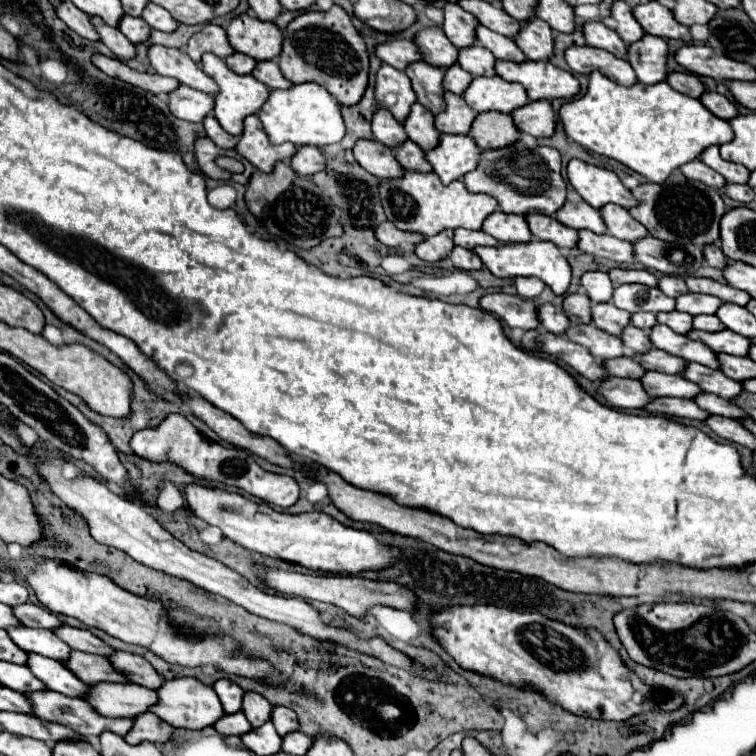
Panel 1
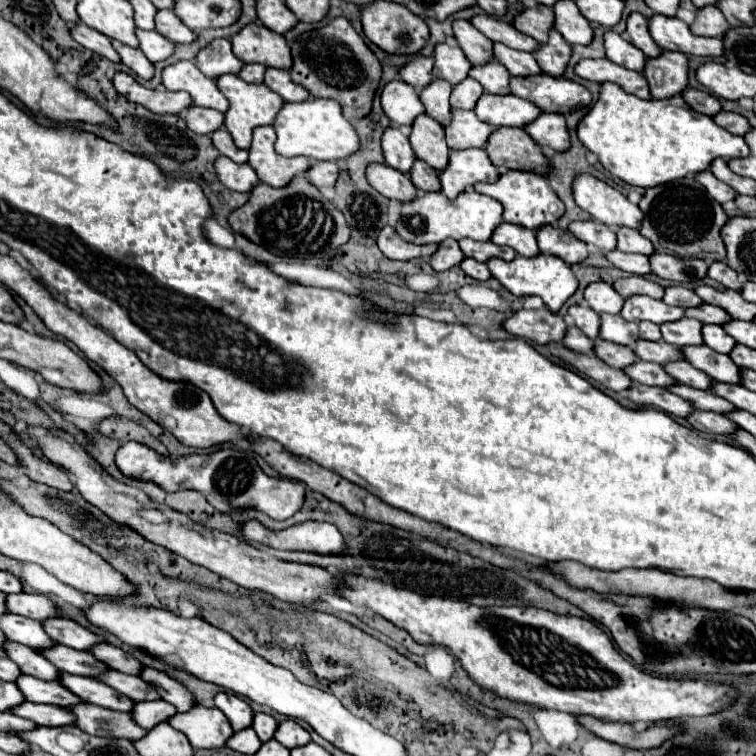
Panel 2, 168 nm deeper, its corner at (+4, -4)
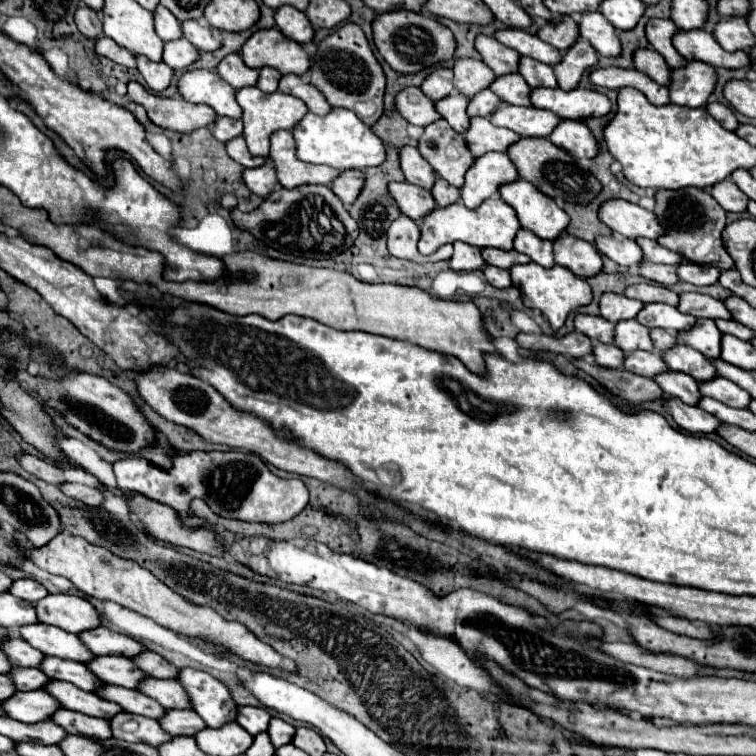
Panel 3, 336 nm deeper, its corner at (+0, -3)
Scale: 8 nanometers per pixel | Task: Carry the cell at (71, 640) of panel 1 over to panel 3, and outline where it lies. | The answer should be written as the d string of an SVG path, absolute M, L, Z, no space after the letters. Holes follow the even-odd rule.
M142 651L140 655L132 657L132 661L134 661L136 667L142 669L148 677L174 679L174 675L178 675L178 669L176 669L174 665L170 665L164 657L160 657L158 653L152 653L152 651Z

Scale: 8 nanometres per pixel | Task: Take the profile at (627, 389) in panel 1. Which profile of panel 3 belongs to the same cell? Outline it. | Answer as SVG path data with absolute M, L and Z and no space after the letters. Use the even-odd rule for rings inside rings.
M666 397L662 399L662 405L672 413L674 421L688 433L706 435L706 433L716 431L720 425L720 421L714 415L702 411L700 407L692 407L678 397Z

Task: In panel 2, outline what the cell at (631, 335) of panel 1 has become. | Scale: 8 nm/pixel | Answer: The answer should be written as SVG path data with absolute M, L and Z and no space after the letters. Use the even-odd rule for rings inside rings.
M638 340L634 346L634 352L640 360L646 362L658 362L658 364L668 364L676 360L684 360L682 348L666 344L664 340L660 342L648 342L648 340Z

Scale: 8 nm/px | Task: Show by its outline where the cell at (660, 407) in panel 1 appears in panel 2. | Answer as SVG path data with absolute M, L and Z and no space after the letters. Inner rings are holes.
M694 410L688 416L688 422L692 424L692 428L696 428L698 432L704 432L704 434L730 436L730 434L734 434L734 428L738 428L732 420L726 420L726 416L722 416L722 414L700 412L700 410Z

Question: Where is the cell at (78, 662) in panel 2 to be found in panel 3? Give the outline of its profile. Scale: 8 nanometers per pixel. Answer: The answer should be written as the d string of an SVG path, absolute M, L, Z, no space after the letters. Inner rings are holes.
M100 655L94 657L92 661L86 663L88 671L92 671L100 681L136 689L138 679L144 679L146 673L138 671L138 667L132 663L128 657L110 657L110 655Z

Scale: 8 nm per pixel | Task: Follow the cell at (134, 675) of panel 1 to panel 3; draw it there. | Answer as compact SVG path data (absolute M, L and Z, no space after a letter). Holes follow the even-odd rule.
M182 669L176 681L188 693L192 709L204 719L208 727L220 727L234 721L236 703L232 701L228 687L204 671Z

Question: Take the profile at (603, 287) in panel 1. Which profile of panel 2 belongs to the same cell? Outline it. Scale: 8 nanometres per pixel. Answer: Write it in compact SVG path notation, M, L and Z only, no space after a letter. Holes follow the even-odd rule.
M594 282L584 290L584 298L598 314L620 314L624 298L606 282Z

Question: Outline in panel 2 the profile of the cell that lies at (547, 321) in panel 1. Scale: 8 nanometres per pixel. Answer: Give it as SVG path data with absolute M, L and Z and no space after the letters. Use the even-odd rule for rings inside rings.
M570 326L566 336L564 336L564 346L574 350L574 352L582 352L582 354L594 354L594 340L590 340L588 336L584 336L584 332L576 326Z

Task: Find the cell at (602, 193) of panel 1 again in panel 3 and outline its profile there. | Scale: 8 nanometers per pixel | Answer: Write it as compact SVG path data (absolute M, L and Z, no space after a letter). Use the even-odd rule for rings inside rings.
M608 199L600 205L598 217L616 233L636 239L636 237L648 237L658 239L664 233L664 227L658 223L656 215L652 211L646 211L644 207L630 203L626 199Z

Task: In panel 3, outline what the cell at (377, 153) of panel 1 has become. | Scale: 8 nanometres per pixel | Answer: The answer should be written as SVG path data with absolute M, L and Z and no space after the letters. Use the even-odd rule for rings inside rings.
M392 181L392 183L388 183L388 191L394 197L394 201L398 203L400 211L406 217L414 219L414 221L418 221L422 213L432 211L434 205L436 205L434 197L430 195L428 189L418 187L418 185L410 185L406 181L402 181L402 183Z

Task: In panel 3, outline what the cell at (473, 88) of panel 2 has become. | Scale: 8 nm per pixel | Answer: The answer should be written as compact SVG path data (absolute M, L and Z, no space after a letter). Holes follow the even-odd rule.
M482 89L478 91L474 97L470 97L470 103L468 103L468 115L470 117L488 117L490 111L494 111L494 107L498 107L500 99L490 91L490 89Z

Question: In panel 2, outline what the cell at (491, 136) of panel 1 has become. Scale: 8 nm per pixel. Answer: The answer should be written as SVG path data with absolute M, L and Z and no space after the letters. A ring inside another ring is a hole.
M498 128L498 130L494 130L494 134L490 136L490 140L486 144L486 152L488 152L492 164L504 166L504 170L528 170L534 174L548 176L550 162L548 162L546 154L522 128Z

